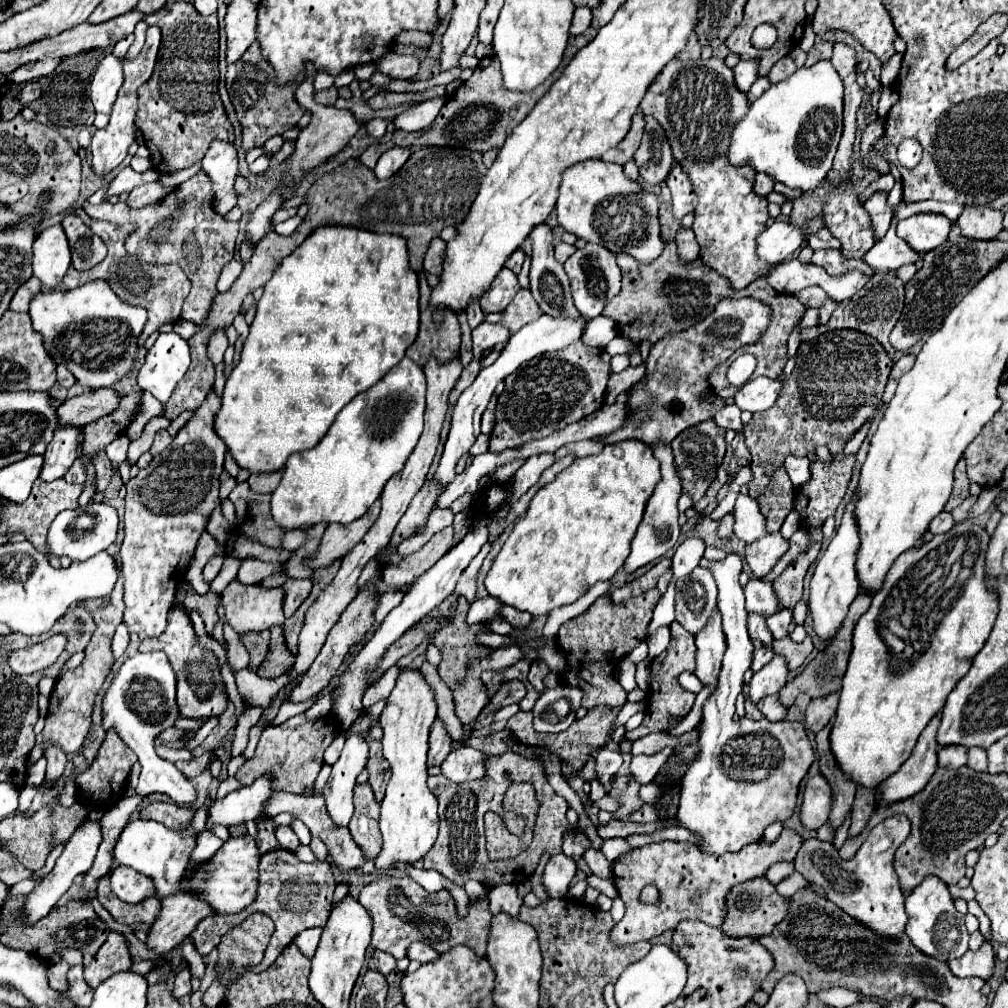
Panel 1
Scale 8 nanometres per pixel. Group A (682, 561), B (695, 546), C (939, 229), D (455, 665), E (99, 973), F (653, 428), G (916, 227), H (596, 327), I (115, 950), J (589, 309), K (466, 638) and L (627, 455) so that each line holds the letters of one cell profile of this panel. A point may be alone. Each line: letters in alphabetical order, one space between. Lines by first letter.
A B
C G
D K
E I
F
H
J
L

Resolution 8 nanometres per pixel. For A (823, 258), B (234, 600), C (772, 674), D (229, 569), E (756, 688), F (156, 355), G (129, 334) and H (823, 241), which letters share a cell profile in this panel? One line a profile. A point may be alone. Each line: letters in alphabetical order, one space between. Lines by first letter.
A
B
C E
D
F
G
H

